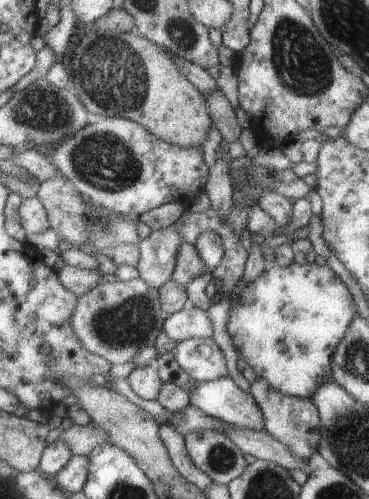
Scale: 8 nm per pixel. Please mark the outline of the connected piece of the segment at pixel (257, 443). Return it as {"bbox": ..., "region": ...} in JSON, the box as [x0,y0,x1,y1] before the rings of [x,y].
{"bbox":[223,426,312,473],"region":[[[228,426],[230,429],[223,434],[227,435],[227,438],[230,438],[247,458],[252,456],[255,459],[269,461],[285,467],[288,471],[297,468],[297,470],[309,473],[312,469],[307,465],[307,461],[292,455],[281,442],[275,440],[265,429],[252,431]]]}

